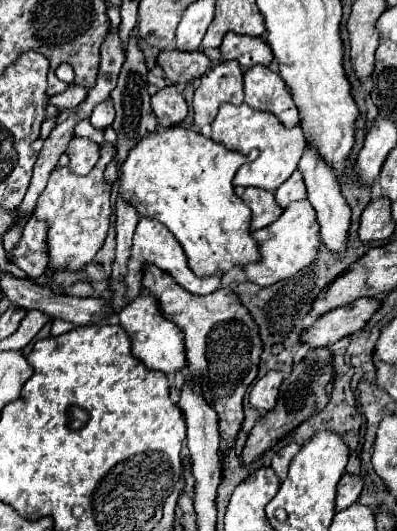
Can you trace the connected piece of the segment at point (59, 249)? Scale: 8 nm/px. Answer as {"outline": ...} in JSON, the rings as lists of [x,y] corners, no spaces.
{"outline":[[[111,142],[101,144],[101,158],[87,176],[73,174],[69,166],[57,166],[47,182],[47,188],[37,200],[35,216],[49,222],[49,264],[57,270],[79,270],[93,260],[93,254],[103,246],[111,218],[111,184],[105,180],[105,168],[115,158]]]}

